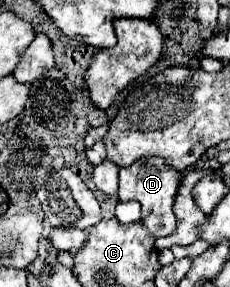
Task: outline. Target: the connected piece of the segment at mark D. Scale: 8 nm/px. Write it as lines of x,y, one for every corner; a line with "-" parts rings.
146,157
146,159
132,163
126,169
120,169
118,197
136,199
142,205
142,221
144,221
146,229
154,237
164,237
176,229
176,217
174,217
172,205
174,205
174,199
176,199
176,193
178,193
178,187
180,187
180,181
184,175
186,175
186,171
184,173
176,171
162,157

